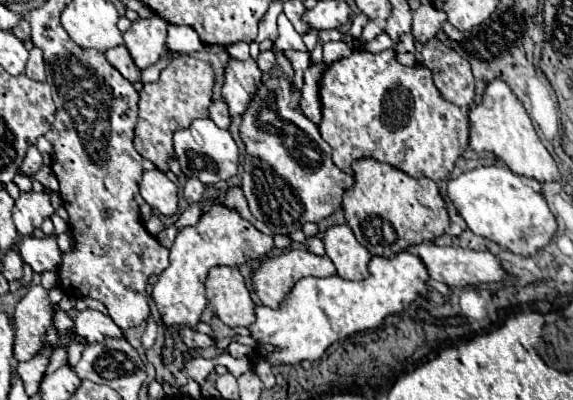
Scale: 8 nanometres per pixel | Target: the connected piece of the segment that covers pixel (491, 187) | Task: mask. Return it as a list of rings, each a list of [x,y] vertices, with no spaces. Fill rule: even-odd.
[[[479,166],[463,172],[459,178],[449,180],[447,192],[471,232],[497,242],[501,248],[507,248],[513,254],[537,254],[537,250],[551,242],[557,230],[557,222],[543,194],[527,186],[523,178],[511,172],[507,166]]]

